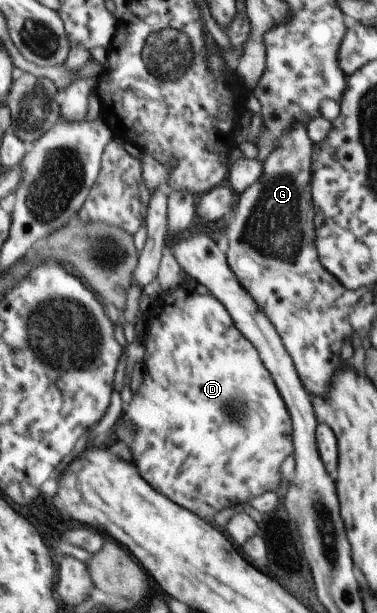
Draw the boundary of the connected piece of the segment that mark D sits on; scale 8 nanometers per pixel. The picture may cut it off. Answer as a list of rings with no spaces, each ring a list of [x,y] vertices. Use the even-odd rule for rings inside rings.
[[[201,283],[195,284],[195,290],[185,290],[183,286],[179,286],[177,290],[161,292],[157,302],[153,303],[151,308],[158,307],[160,301],[163,301],[163,306],[161,306],[161,312],[157,314],[157,324],[153,322],[155,318],[151,318],[151,323],[146,323],[145,333],[142,336],[144,354],[141,361],[143,374],[141,383],[133,393],[131,402],[127,404],[127,410],[121,412],[121,418],[115,422],[115,436],[129,448],[133,464],[137,466],[139,474],[147,480],[147,484],[150,484],[155,492],[163,492],[163,496],[167,496],[169,500],[175,500],[179,506],[187,508],[189,512],[203,516],[207,522],[213,522],[211,518],[223,508],[245,504],[259,494],[279,492],[277,488],[281,480],[279,464],[293,452],[293,428],[290,423],[289,410],[281,394],[277,394],[277,386],[258,356],[257,349],[242,335],[230,313],[226,311],[226,307]]]

